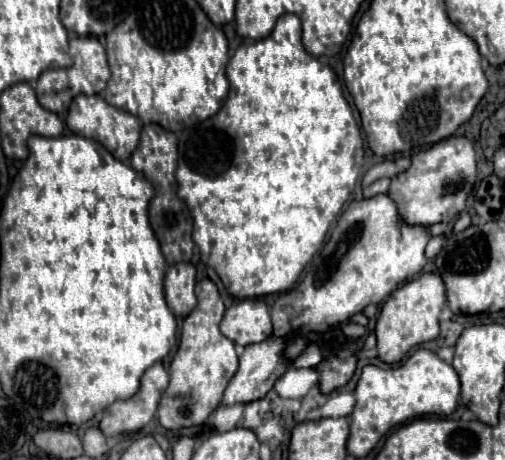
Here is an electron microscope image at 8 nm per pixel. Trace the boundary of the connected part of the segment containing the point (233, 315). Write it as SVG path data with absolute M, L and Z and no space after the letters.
M255 298L231 304L221 320L221 332L241 346L263 342L271 336L271 318L267 304Z

